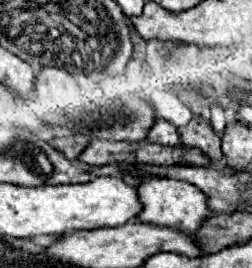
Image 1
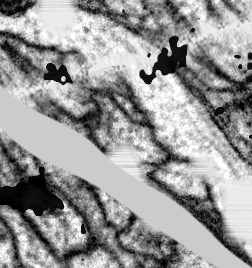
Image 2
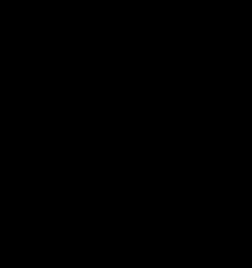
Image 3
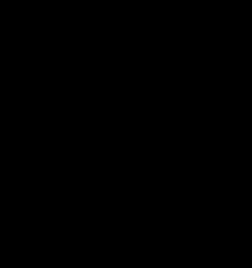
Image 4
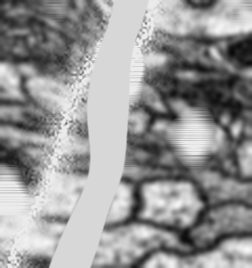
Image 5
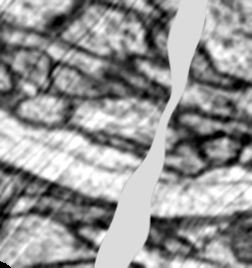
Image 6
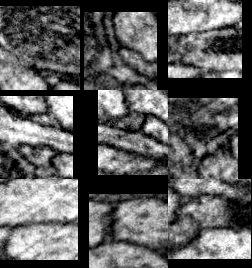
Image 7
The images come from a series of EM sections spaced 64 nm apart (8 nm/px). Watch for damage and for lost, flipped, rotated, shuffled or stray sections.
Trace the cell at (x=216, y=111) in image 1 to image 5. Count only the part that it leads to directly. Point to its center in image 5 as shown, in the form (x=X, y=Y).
(x=235, y=130)

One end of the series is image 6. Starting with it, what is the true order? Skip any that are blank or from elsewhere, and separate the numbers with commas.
6, 2, 7, 5, 1

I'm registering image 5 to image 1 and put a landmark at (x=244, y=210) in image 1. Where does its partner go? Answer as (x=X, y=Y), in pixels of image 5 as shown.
(x=249, y=207)

